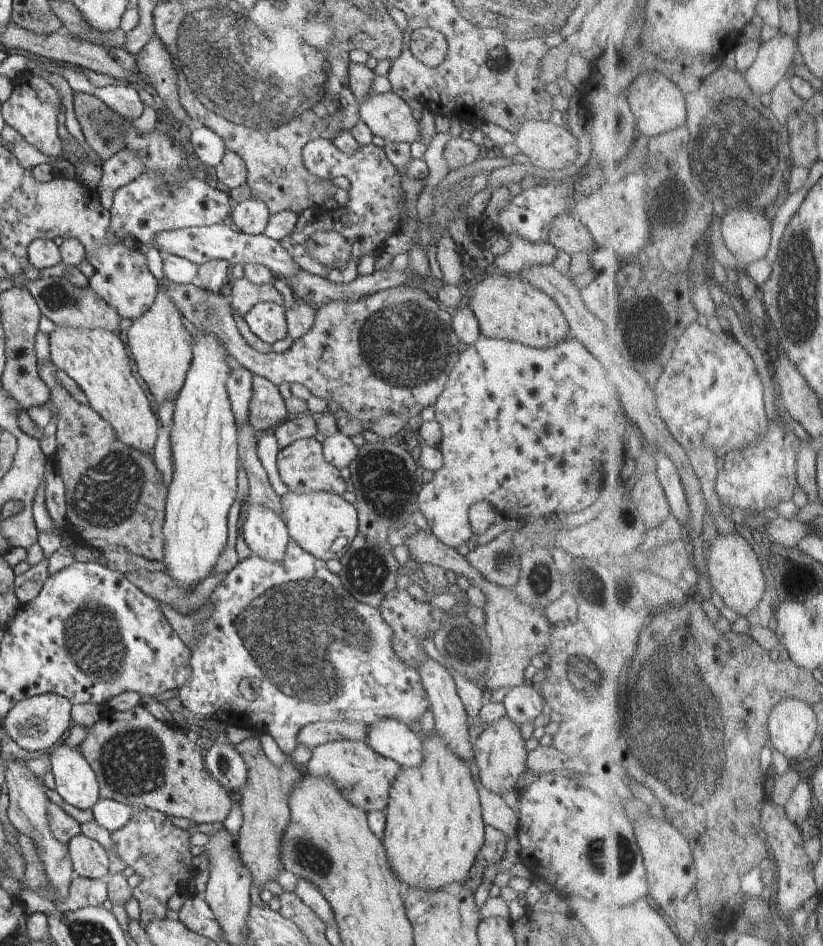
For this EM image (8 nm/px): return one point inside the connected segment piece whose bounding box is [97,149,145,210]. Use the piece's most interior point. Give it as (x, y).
(121, 168)

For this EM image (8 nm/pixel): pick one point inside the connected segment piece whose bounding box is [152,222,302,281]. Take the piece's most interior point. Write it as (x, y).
(199, 245)

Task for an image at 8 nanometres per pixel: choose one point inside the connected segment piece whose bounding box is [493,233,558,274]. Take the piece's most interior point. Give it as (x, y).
(521, 253)

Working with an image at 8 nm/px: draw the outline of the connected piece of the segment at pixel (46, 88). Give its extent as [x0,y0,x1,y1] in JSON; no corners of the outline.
[1,72,62,154]

